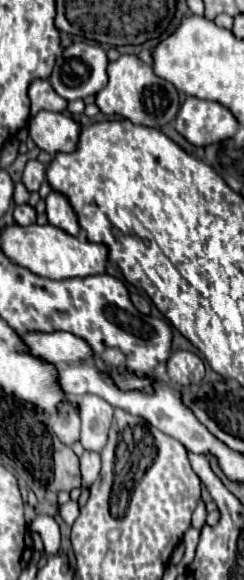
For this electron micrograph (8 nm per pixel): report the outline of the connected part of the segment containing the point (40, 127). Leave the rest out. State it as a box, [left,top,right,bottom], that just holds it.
[28,111,82,155]

